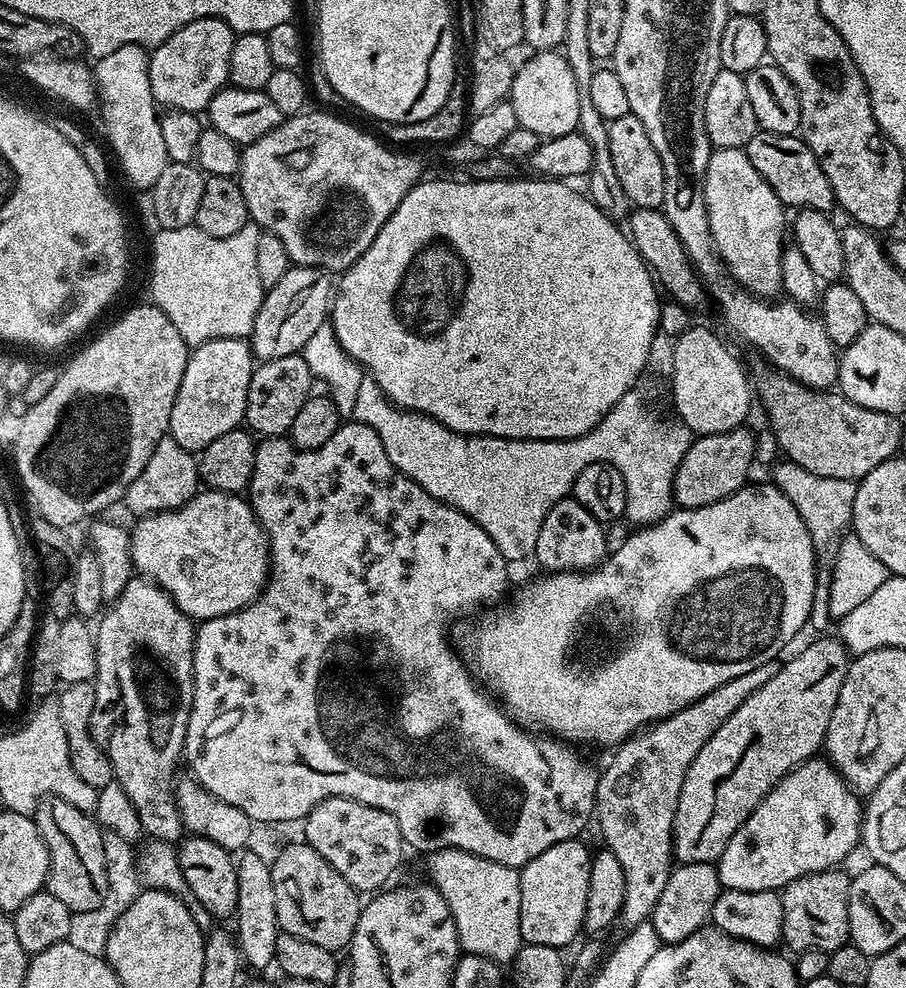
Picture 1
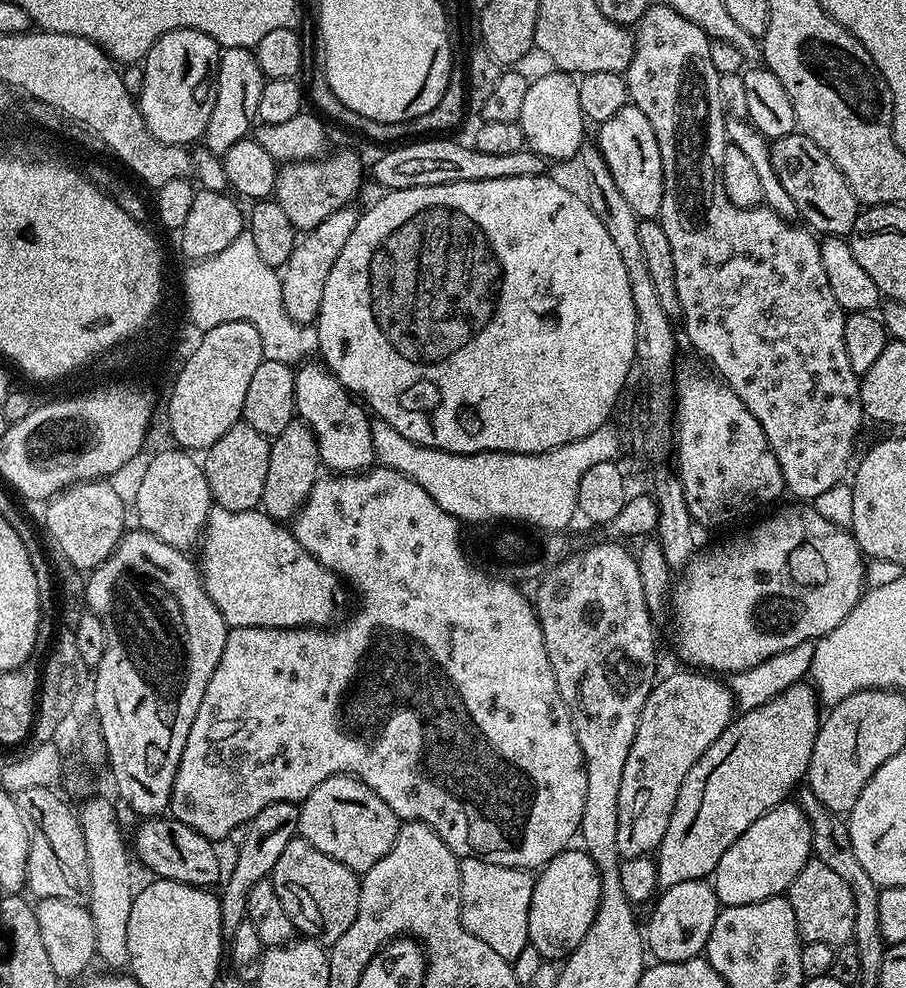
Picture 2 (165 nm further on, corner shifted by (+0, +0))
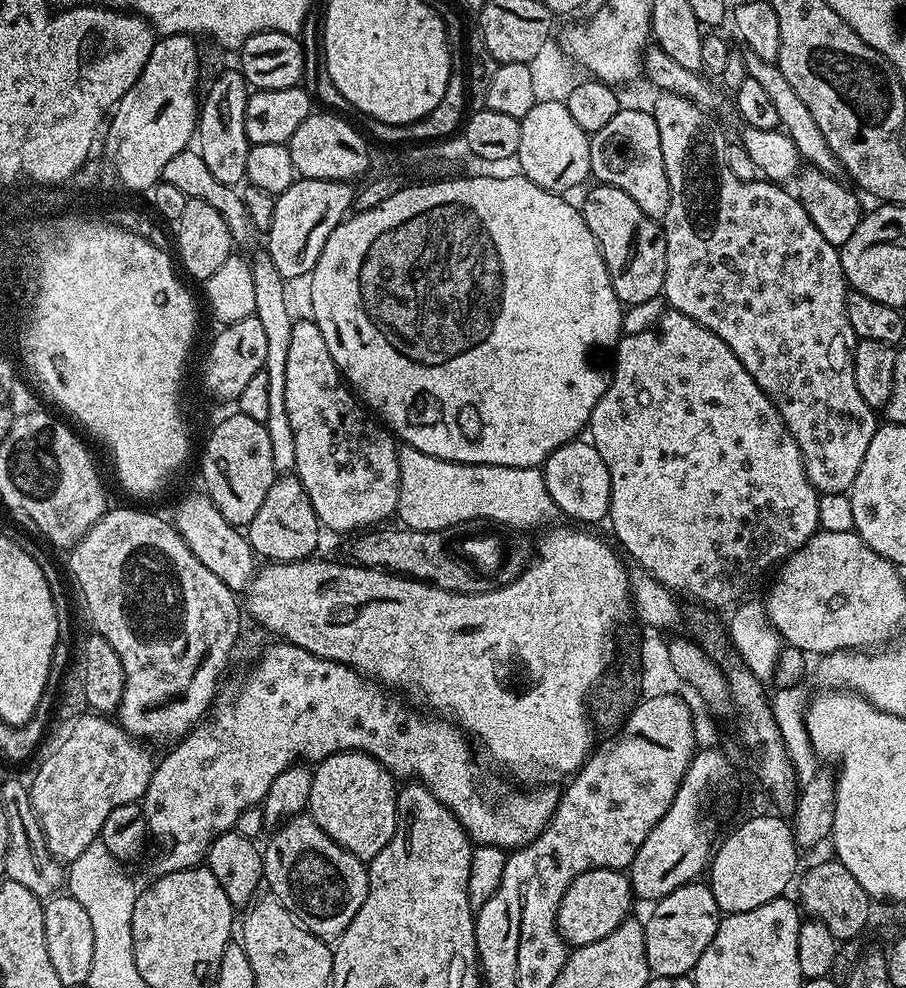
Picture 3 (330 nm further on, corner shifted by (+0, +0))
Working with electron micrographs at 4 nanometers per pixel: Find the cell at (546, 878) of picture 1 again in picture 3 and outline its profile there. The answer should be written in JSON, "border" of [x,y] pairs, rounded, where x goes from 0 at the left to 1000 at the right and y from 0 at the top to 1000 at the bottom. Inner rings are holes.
{"border":[[[657,879],[638,885],[638,889],[634,889],[634,893],[629,893],[629,897],[620,905],[614,939],[624,955],[641,960],[660,953],[660,949],[669,949],[673,941],[682,941],[687,932],[694,930],[696,923],[693,922],[698,915],[700,916],[698,895],[685,880]]]}

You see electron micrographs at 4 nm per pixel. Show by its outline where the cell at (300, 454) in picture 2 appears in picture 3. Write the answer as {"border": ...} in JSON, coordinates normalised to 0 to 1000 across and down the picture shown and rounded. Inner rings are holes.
{"border":[[[326,480],[310,481],[300,489],[285,520],[280,520],[272,532],[272,541],[279,559],[301,571],[341,566],[353,551],[353,538],[353,525],[347,520],[347,512],[342,512],[342,504]]]}

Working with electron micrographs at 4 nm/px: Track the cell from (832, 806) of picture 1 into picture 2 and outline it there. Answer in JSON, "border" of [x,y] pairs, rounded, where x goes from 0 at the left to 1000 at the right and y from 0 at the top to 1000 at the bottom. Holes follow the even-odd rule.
{"border":[[[866,812],[854,816],[841,824],[841,828],[837,828],[837,832],[801,860],[801,864],[797,864],[797,872],[792,872],[788,884],[790,910],[799,917],[819,917],[869,904],[895,866],[896,841],[882,813]]]}

